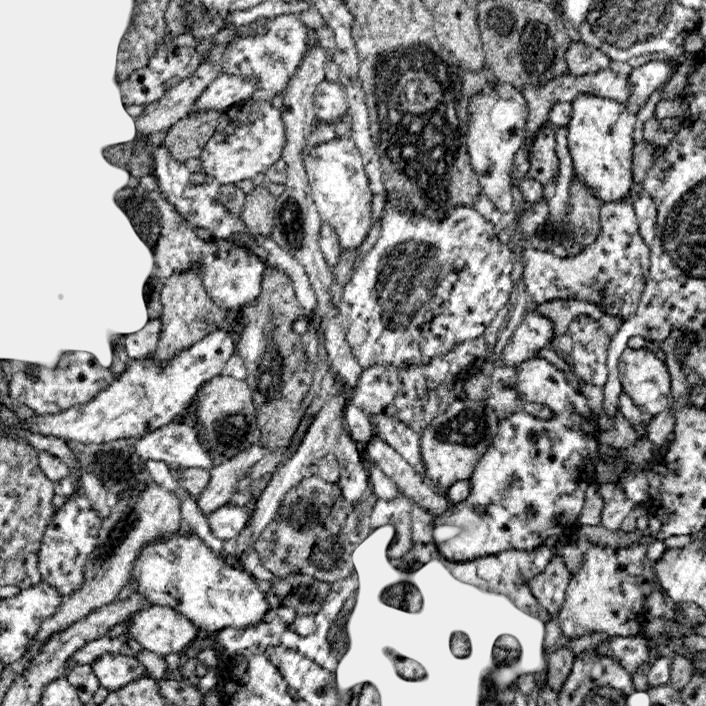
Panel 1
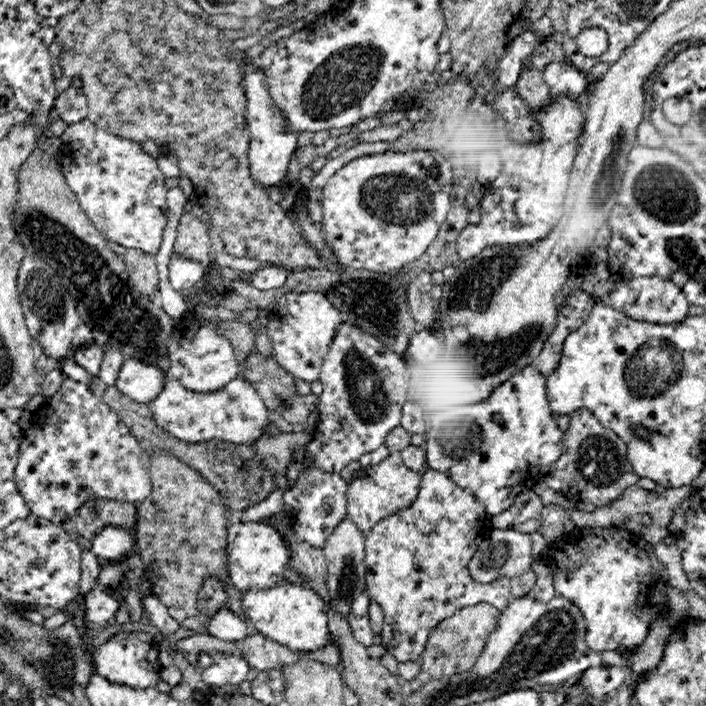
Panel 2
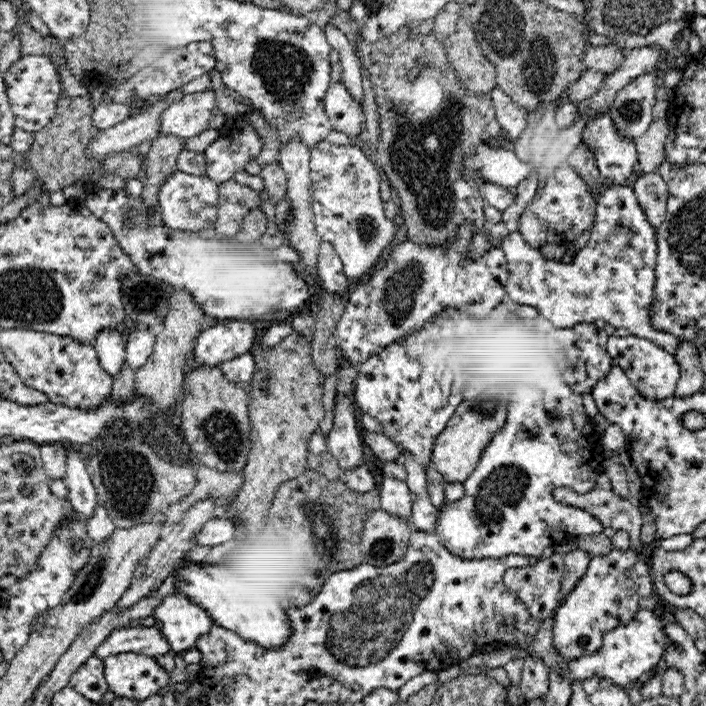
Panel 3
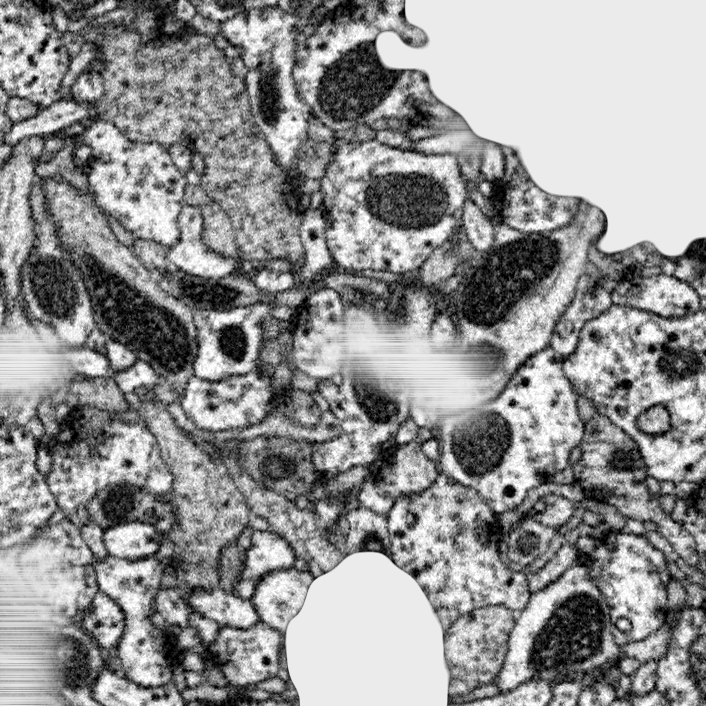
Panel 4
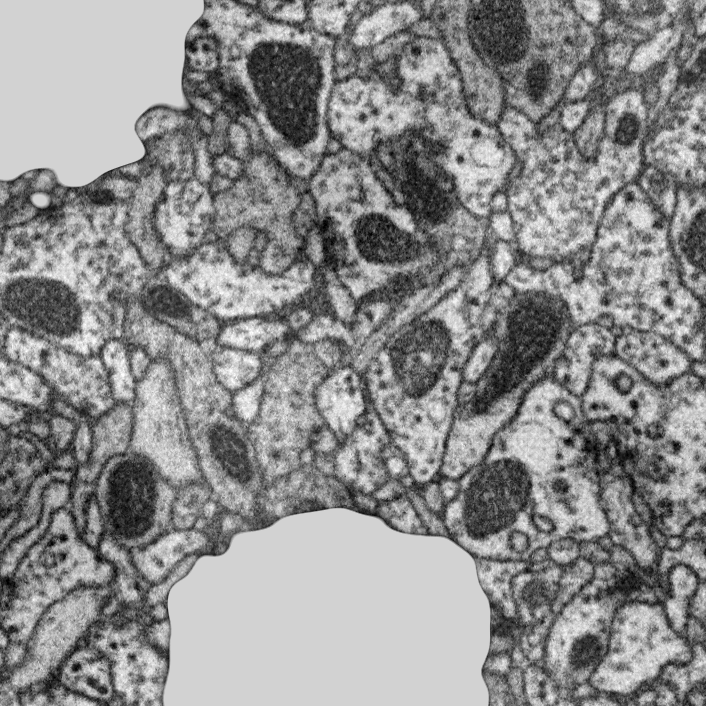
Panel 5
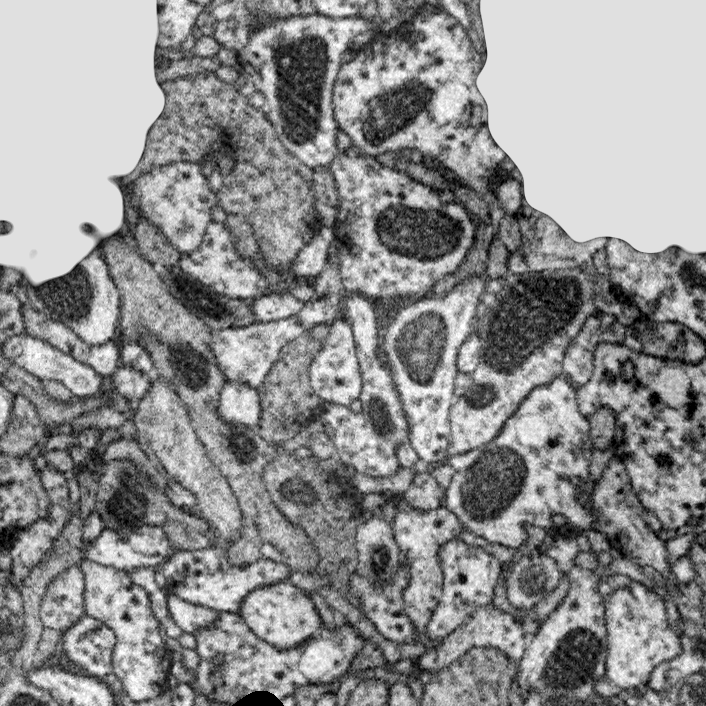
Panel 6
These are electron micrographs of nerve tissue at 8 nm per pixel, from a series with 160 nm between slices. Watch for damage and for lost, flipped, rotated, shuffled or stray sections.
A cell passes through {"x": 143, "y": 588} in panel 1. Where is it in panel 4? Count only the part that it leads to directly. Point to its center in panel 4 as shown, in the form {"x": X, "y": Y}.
{"x": 292, "y": 601}

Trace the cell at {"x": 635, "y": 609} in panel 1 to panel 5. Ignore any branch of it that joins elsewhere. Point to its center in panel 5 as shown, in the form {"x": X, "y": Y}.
{"x": 578, "y": 640}

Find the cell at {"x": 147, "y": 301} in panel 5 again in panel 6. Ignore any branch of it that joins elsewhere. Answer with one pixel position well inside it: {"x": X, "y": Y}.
{"x": 218, "y": 311}

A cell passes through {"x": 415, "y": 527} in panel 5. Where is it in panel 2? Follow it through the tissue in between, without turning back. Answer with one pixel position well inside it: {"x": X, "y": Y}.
{"x": 418, "y": 560}

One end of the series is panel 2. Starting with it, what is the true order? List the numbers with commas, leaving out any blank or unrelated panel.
2, 4, 6, 5, 3, 1

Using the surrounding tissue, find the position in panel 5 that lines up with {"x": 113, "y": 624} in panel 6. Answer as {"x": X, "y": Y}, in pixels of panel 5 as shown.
{"x": 118, "y": 649}

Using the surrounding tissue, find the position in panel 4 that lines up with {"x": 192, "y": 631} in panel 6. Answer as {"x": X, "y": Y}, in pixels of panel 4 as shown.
{"x": 191, "y": 611}

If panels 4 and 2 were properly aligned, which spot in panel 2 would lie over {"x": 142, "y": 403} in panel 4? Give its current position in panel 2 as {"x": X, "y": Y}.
{"x": 124, "y": 400}

